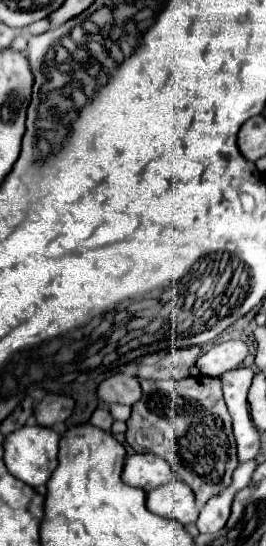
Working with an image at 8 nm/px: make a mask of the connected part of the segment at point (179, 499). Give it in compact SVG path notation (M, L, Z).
M173 479L147 495L147 509L155 515L169 517L181 525L189 525L199 517L199 509L187 483Z

